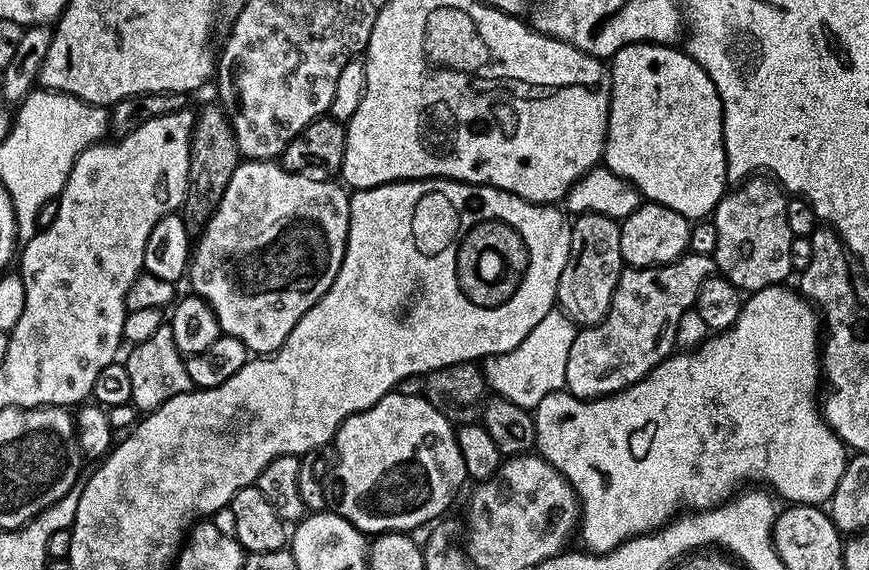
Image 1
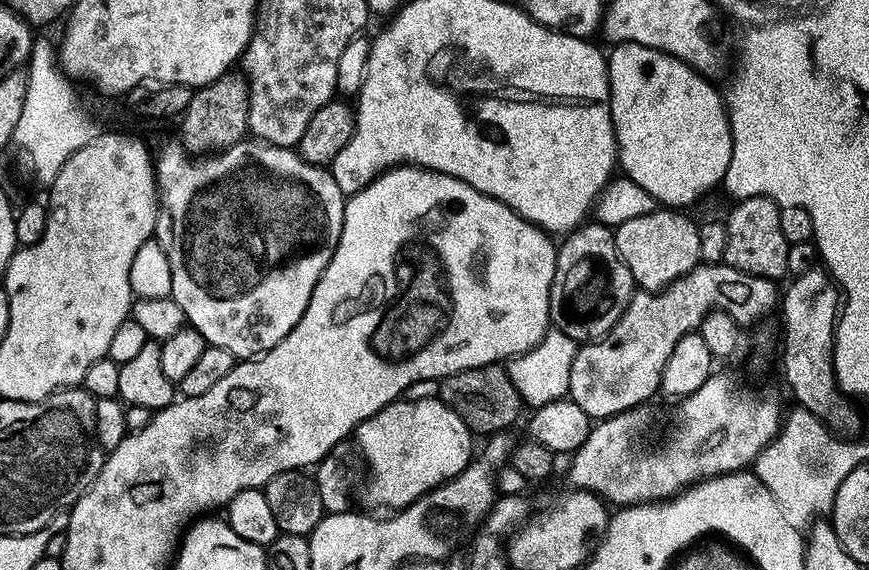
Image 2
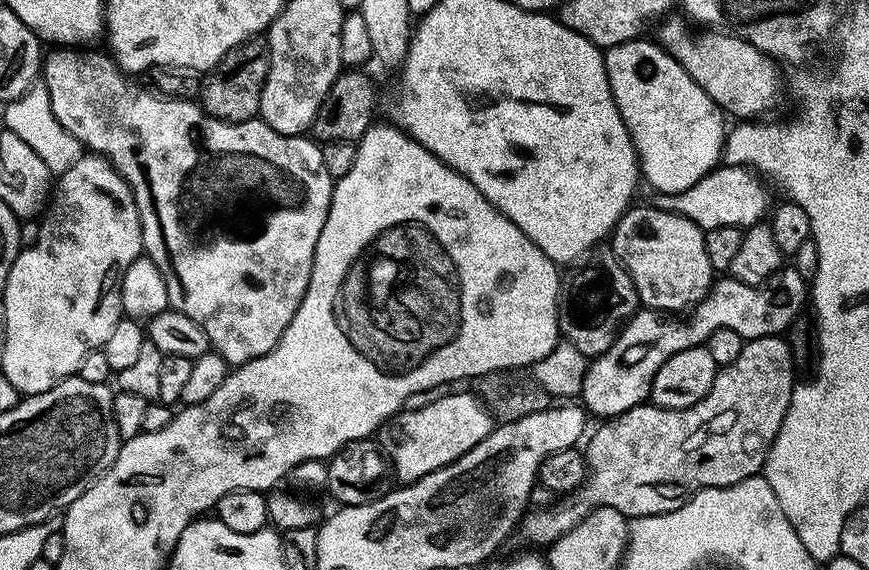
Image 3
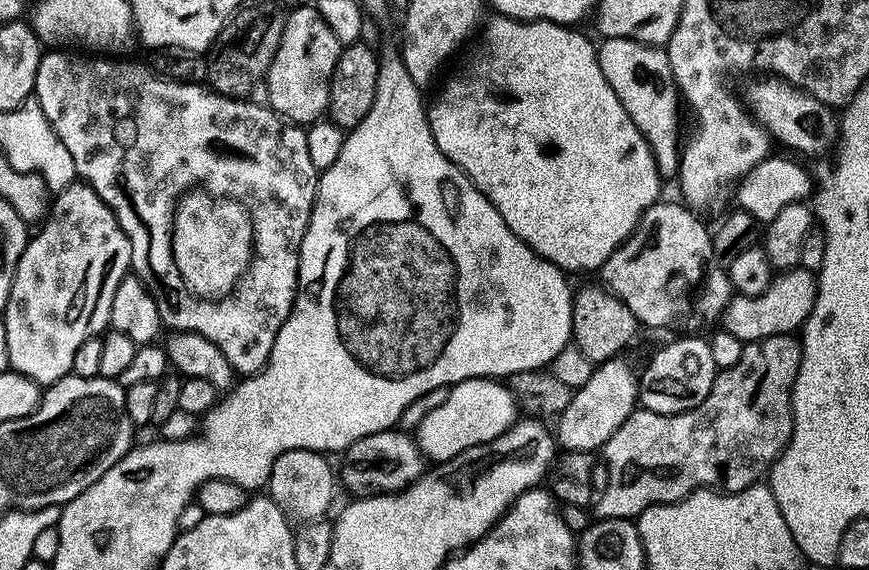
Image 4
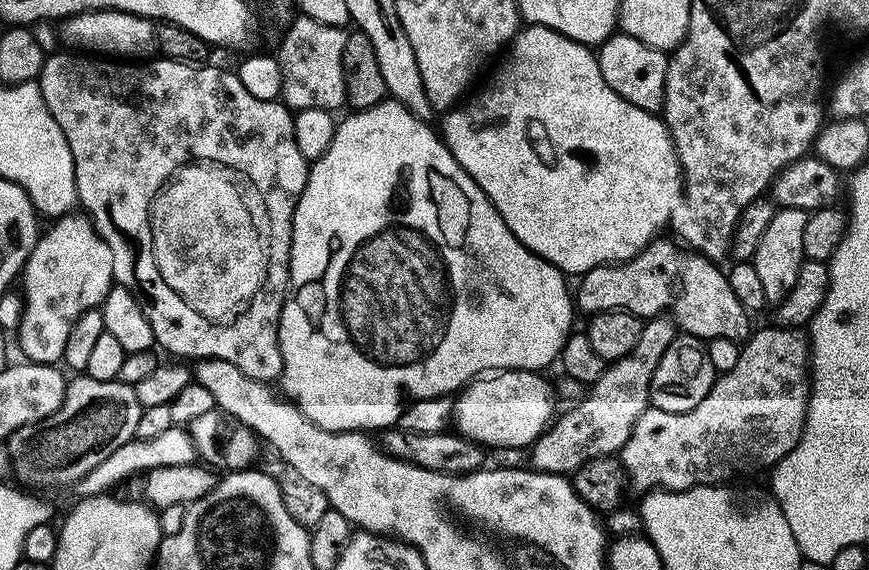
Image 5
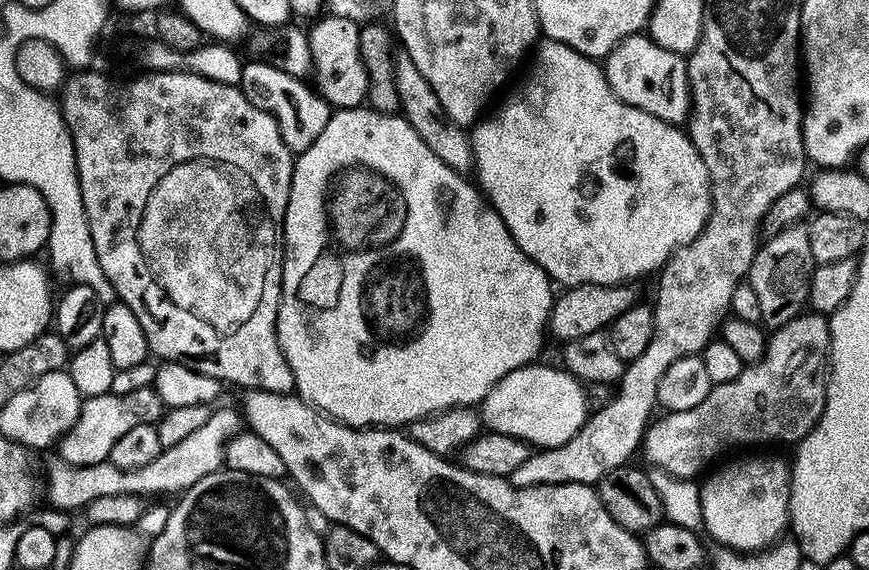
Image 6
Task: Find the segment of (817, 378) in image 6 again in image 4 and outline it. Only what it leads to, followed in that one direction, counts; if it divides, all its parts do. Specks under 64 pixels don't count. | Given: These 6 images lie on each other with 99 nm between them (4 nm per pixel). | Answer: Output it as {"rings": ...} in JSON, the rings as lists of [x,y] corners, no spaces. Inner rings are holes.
{"rings":[[[795,335],[791,336],[775,336],[774,338],[762,338],[761,340],[749,340],[745,343],[742,350],[742,358],[738,358],[738,362],[734,362],[732,368],[725,368],[717,371],[716,381],[712,384],[710,394],[689,412],[679,412],[673,416],[663,416],[657,412],[647,410],[637,410],[633,412],[630,418],[626,418],[626,422],[622,422],[622,426],[618,426],[618,430],[614,430],[612,437],[604,443],[602,449],[602,460],[608,463],[608,485],[602,488],[594,501],[594,509],[596,508],[596,516],[605,520],[613,516],[614,518],[622,518],[623,520],[632,520],[640,516],[650,506],[655,504],[674,504],[677,500],[684,500],[691,492],[697,490],[719,490],[721,492],[740,492],[744,488],[749,488],[751,484],[757,483],[761,479],[760,475],[767,473],[771,465],[775,464],[776,459],[780,457],[781,452],[788,444],[788,439],[792,436],[792,387],[796,381],[798,374],[798,366],[800,365],[800,342]]]}

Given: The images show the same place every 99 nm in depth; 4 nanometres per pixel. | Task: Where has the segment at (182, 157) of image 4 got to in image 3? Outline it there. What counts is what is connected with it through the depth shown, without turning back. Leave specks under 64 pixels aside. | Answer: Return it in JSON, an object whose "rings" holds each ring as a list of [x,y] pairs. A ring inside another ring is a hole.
{"rings":[[[60,46],[52,52],[43,57],[42,60],[42,83],[44,88],[50,94],[50,110],[54,110],[54,118],[58,118],[58,122],[62,127],[66,129],[69,134],[80,143],[89,153],[99,154],[110,161],[115,166],[116,171],[120,173],[128,182],[129,188],[132,190],[133,196],[136,197],[136,209],[140,215],[140,233],[142,234],[142,245],[144,245],[146,254],[152,259],[154,264],[158,267],[165,268],[163,273],[164,281],[166,282],[166,294],[168,295],[169,305],[173,309],[181,309],[183,307],[182,298],[185,302],[190,305],[188,307],[188,313],[194,318],[194,322],[198,322],[198,326],[202,326],[202,330],[208,335],[209,345],[215,351],[219,352],[223,356],[224,360],[230,366],[239,366],[250,362],[254,358],[259,356],[265,356],[276,343],[282,338],[282,334],[286,330],[286,326],[290,326],[290,322],[294,318],[294,314],[298,310],[298,306],[302,302],[302,298],[306,294],[308,289],[308,283],[310,282],[310,274],[312,273],[312,266],[314,264],[314,250],[318,246],[318,234],[322,234],[322,226],[326,226],[326,218],[328,217],[328,200],[332,193],[332,186],[334,183],[334,177],[328,173],[326,166],[324,165],[324,149],[315,139],[309,138],[307,135],[303,136],[287,136],[286,134],[278,134],[278,130],[274,130],[269,126],[265,120],[243,120],[242,122],[227,122],[221,127],[219,123],[213,121],[212,117],[207,115],[203,108],[200,107],[196,100],[180,100],[177,96],[162,96],[157,94],[155,91],[143,88],[140,84],[135,84],[133,77],[129,73],[125,72],[115,60],[112,59],[111,55],[105,54],[103,51],[100,52],[88,52],[92,50],[85,50],[80,46]],[[220,204],[240,204],[241,212],[220,212]],[[196,236],[212,236],[205,244],[196,244]]]}

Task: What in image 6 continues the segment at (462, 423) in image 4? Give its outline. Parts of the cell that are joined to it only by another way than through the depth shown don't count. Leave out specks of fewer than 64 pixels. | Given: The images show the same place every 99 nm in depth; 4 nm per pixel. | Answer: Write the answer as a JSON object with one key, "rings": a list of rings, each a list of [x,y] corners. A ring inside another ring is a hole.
{"rings":[[[540,363],[520,364],[513,372],[503,376],[496,385],[483,393],[478,411],[482,417],[483,427],[487,431],[525,440],[529,446],[543,450],[557,448],[570,442],[570,438],[574,438],[574,434],[578,434],[578,430],[588,419],[590,411],[584,401],[584,389],[581,381],[563,367],[551,368],[548,364]]]}

